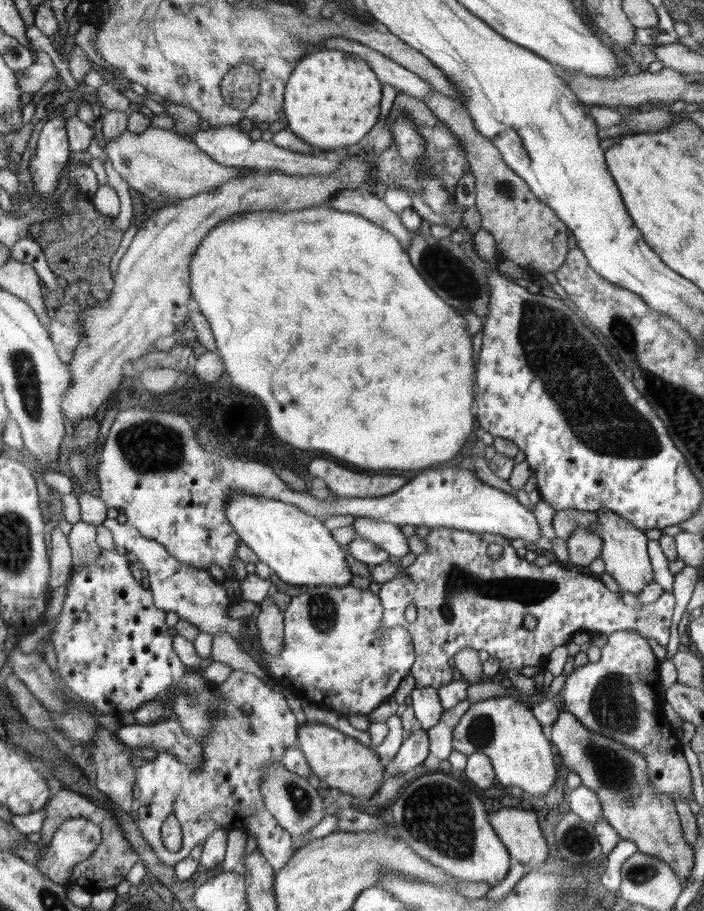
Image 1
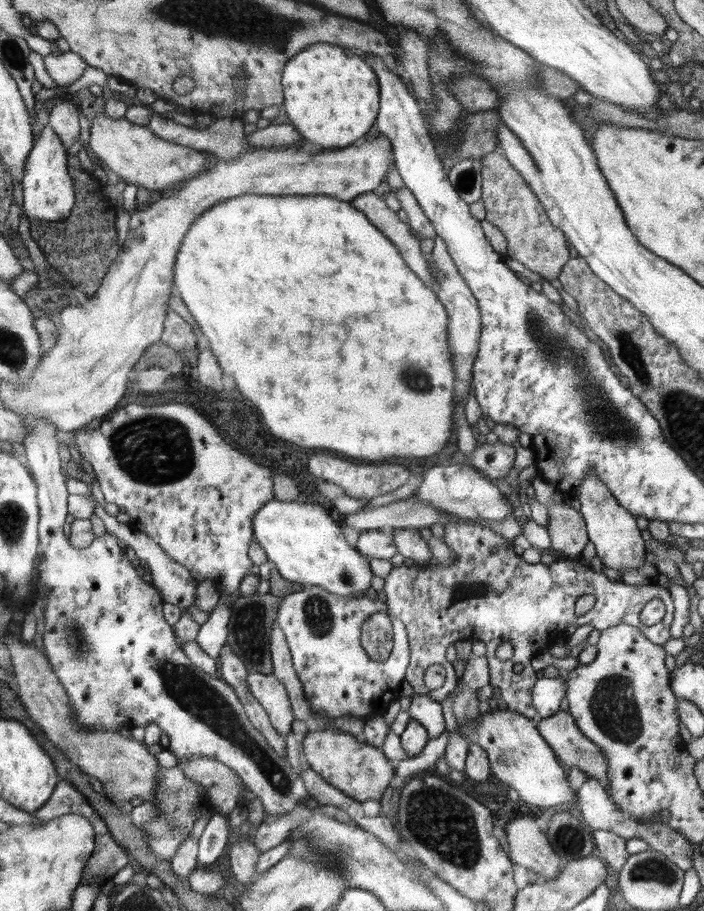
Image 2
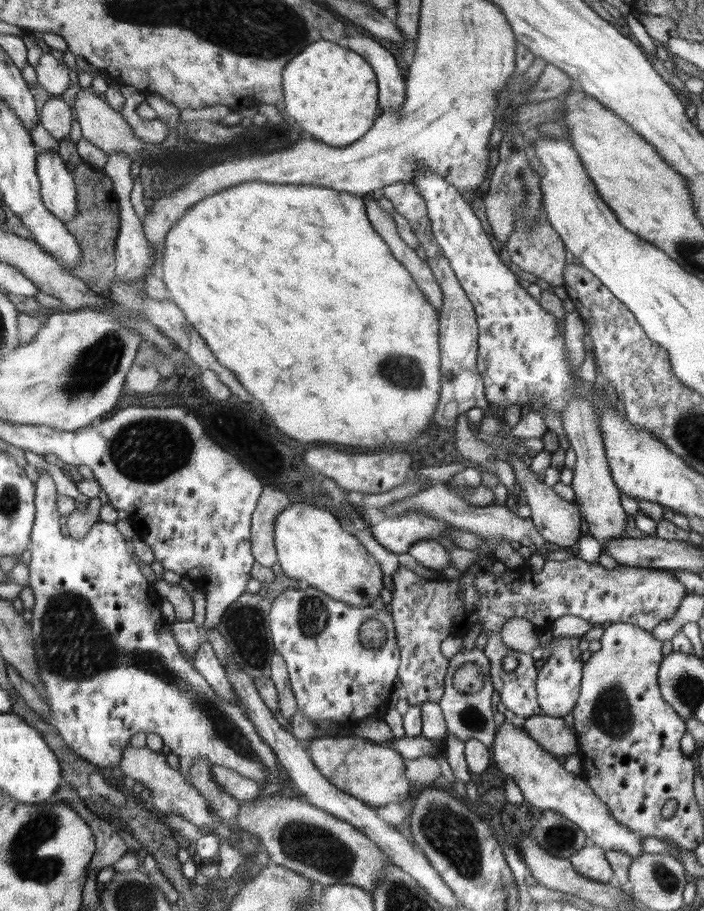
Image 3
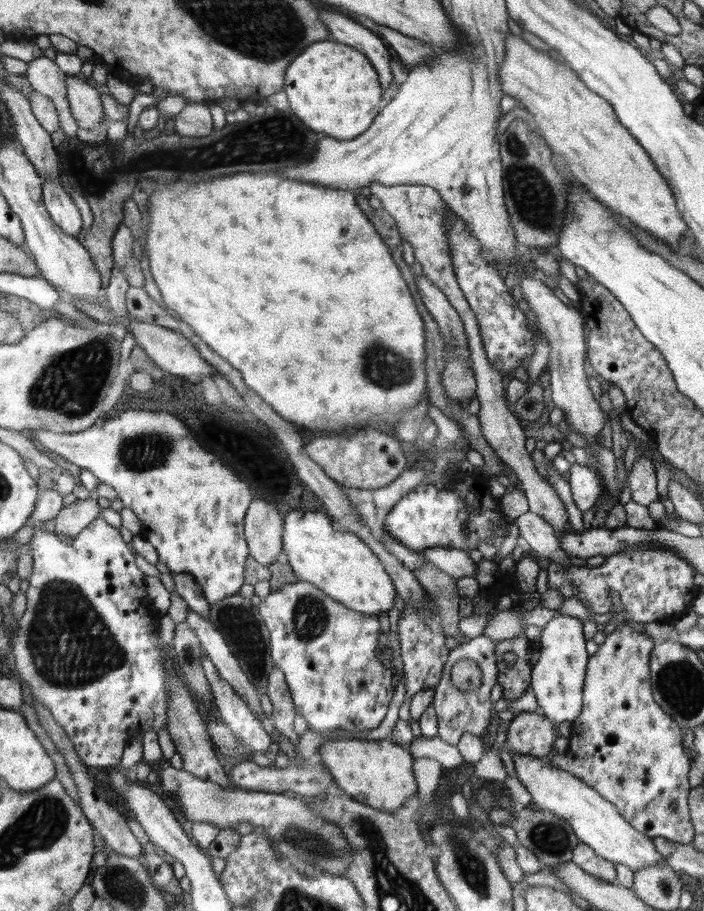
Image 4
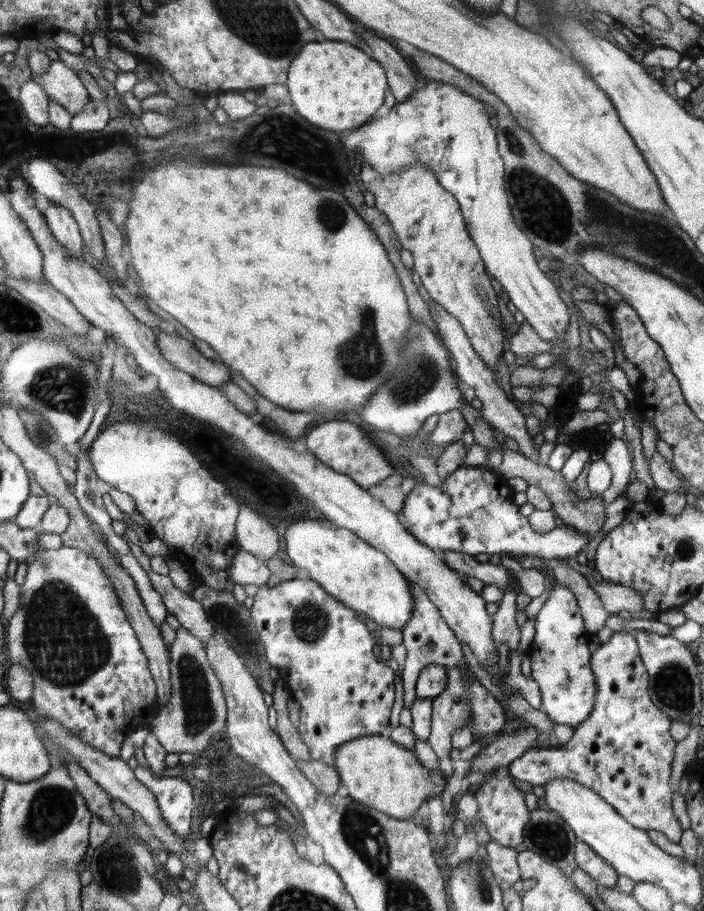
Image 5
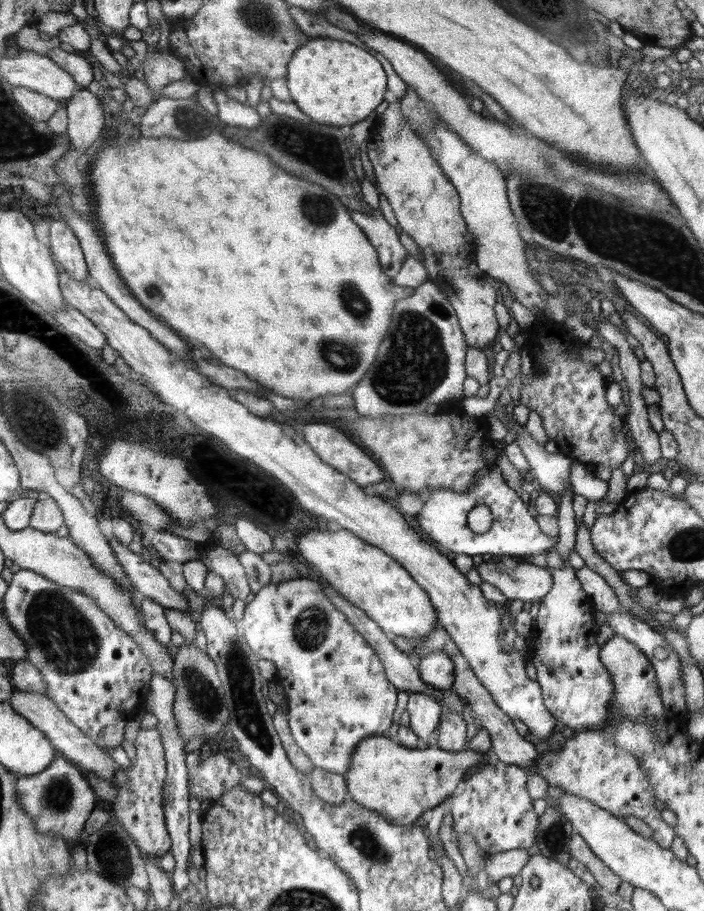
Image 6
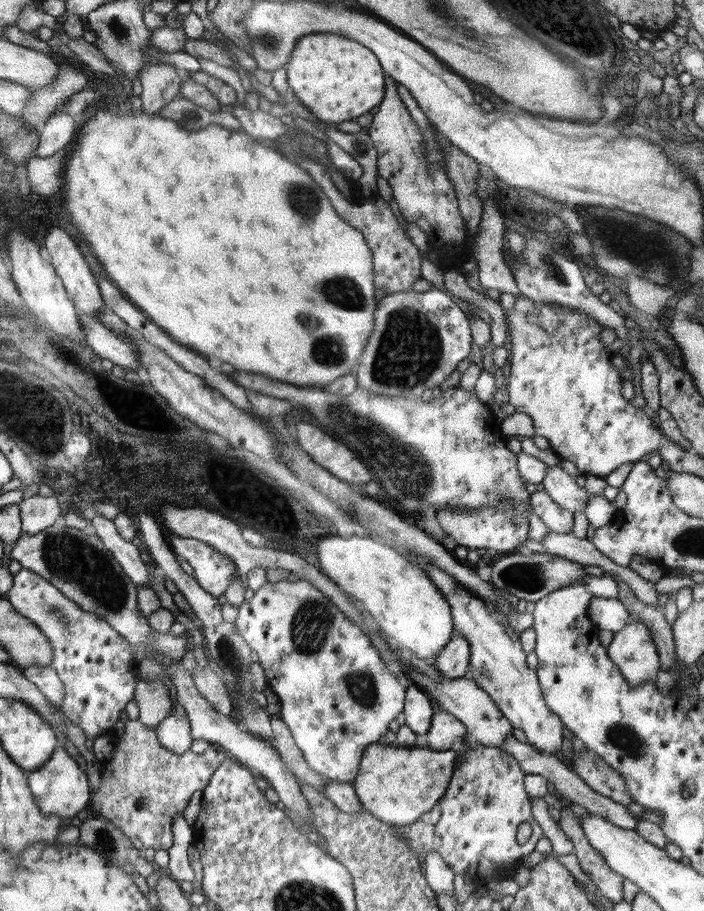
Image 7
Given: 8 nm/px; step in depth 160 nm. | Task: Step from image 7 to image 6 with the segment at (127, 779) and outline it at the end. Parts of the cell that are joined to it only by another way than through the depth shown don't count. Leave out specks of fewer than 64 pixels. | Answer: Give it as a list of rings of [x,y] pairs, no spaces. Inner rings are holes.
[[[141,728],[136,736],[136,757],[132,767],[124,768],[127,782],[118,785],[119,791],[114,801],[114,818],[122,823],[124,830],[135,840],[136,846],[145,857],[156,859],[171,849],[171,838],[166,828],[163,809],[162,785],[166,778],[165,750],[157,728]],[[224,754],[210,755],[202,762],[194,774],[188,772],[188,793],[198,800],[218,800],[243,780],[240,768]]]

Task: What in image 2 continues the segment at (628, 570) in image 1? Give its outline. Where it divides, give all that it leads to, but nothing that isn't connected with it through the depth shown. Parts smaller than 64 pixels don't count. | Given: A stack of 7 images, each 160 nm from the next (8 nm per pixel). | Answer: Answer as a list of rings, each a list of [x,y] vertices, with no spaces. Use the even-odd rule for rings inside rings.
[[[591,470],[584,475],[584,481],[582,481],[577,495],[589,540],[596,547],[596,556],[600,558],[604,566],[614,568],[614,570],[642,567],[648,553],[644,546],[646,537],[638,529],[636,517],[622,508],[621,504],[618,504],[608,487]]]

